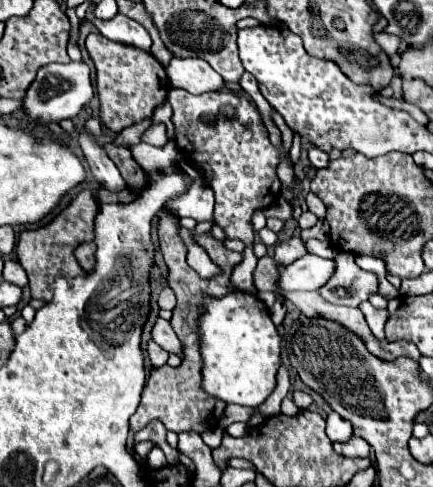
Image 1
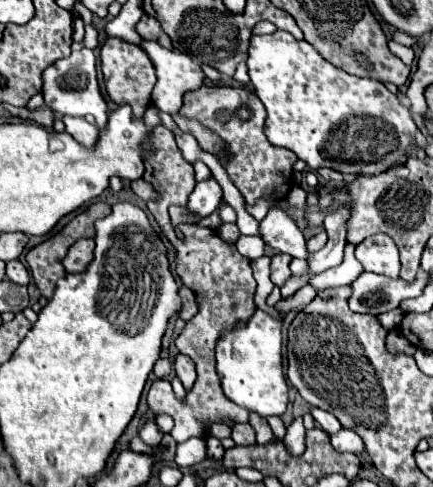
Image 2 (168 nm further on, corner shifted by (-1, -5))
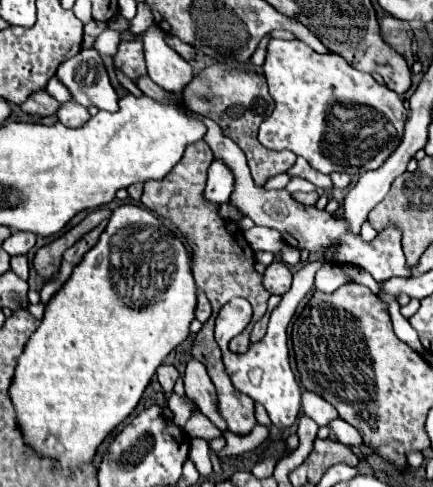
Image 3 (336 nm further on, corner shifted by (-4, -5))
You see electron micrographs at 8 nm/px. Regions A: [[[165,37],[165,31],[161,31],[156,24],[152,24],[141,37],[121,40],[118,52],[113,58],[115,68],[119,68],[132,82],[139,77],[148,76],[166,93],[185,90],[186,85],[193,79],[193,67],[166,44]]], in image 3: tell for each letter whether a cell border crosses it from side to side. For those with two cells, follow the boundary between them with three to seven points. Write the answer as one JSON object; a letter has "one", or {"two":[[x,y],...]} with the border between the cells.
{"A":{"two":[[140,37],[143,56],[147,75]]}}

